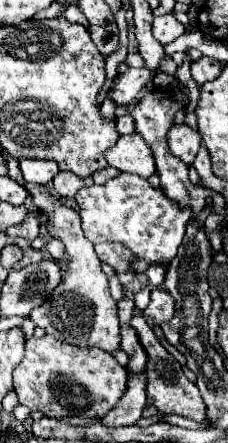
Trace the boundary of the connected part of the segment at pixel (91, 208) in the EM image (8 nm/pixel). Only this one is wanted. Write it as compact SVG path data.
M118 174L102 186L82 188L78 194L80 218L84 236L92 242L120 242L132 254L148 262L170 262L178 254L186 224L192 210L180 208L174 200L166 198L162 188L154 188L148 180L134 174Z

